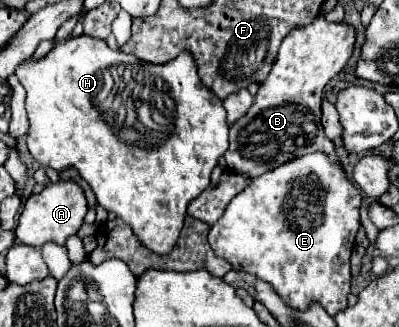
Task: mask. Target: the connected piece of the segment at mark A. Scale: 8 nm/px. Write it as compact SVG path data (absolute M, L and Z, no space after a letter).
M60 180L56 184L48 184L40 194L32 194L26 200L24 210L18 218L16 238L28 246L42 246L46 242L64 244L68 236L78 232L78 228L84 222L86 212L88 212L88 202L86 202L84 190L78 186L78 182Z

